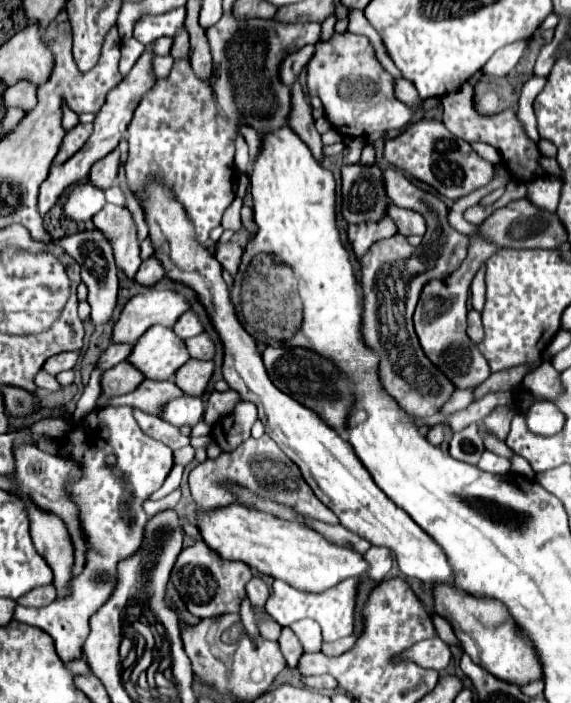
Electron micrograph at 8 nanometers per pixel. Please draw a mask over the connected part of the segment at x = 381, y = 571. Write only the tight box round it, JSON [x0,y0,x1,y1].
[363,547,391,583]

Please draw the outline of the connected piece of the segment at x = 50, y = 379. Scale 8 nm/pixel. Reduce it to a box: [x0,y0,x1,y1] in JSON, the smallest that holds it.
[35,369,61,391]

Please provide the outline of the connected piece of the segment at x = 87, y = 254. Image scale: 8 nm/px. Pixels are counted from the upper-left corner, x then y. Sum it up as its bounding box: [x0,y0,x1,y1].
[61,227,117,325]

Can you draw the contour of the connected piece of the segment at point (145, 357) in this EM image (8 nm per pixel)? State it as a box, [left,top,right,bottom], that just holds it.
[127,325,189,381]

